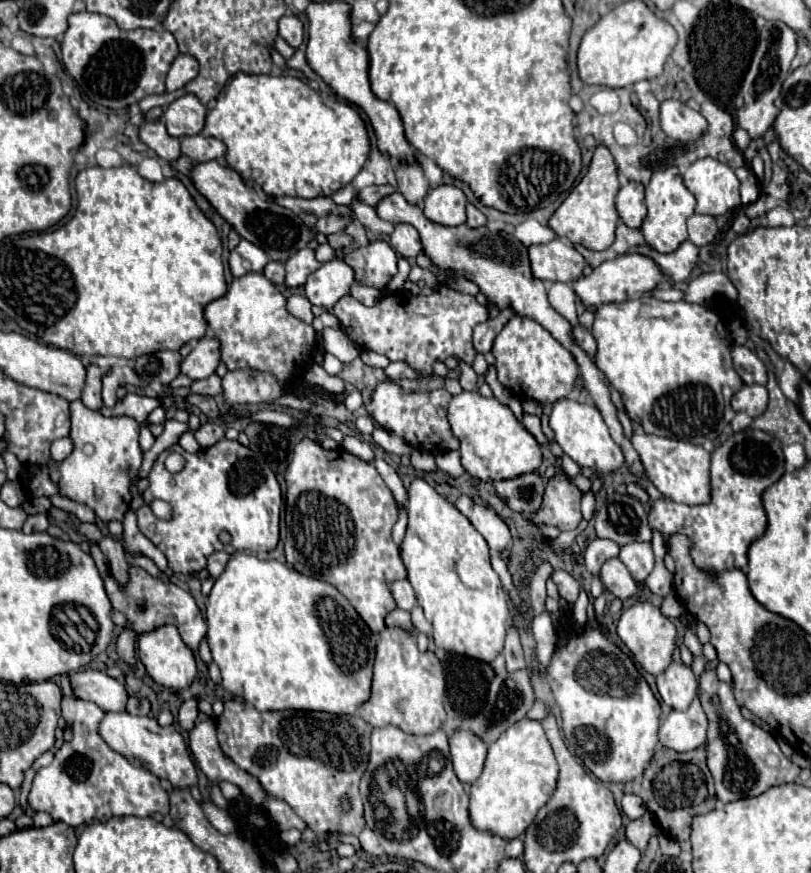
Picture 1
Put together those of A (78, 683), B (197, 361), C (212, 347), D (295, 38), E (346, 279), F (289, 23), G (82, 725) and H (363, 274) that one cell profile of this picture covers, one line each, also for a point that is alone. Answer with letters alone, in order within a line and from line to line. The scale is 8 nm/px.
A
B C
D F
E
G
H

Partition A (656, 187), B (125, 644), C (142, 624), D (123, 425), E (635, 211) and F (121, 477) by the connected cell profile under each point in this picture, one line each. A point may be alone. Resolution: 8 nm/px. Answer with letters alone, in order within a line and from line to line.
A
B
C
D F
E

